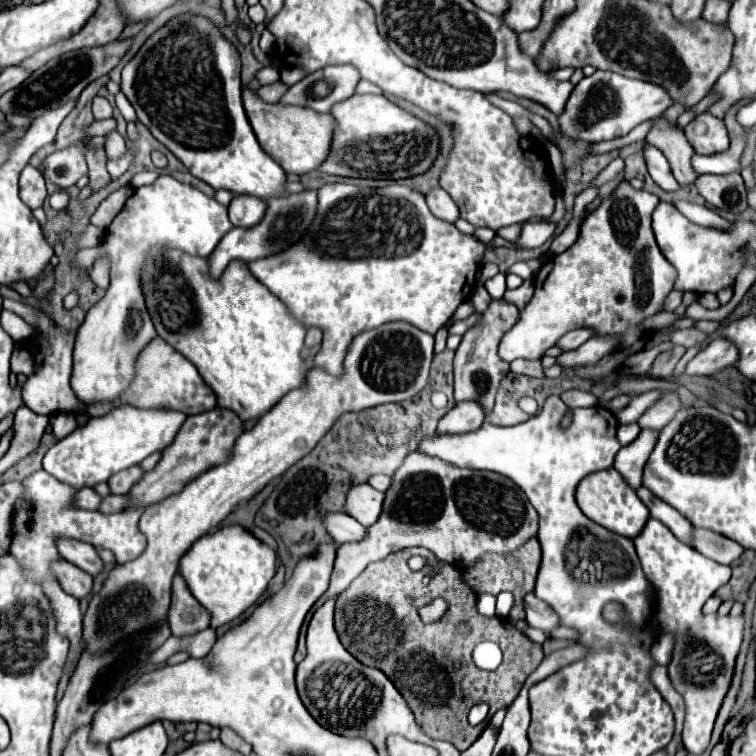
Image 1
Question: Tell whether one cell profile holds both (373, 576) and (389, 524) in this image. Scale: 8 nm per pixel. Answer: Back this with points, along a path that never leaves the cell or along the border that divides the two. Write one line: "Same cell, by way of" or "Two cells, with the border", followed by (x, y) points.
Two cells, with the border (349, 589), (351, 582), (358, 578), (369, 564), (383, 560), (389, 554), (394, 554), (399, 552), (399, 550), (411, 548)

